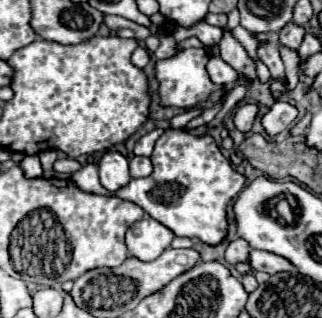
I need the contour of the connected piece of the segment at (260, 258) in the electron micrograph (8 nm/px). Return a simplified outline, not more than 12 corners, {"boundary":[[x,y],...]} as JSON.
{"boundary":[[250,251],[254,271],[270,275],[296,271],[290,261],[268,251]]}

